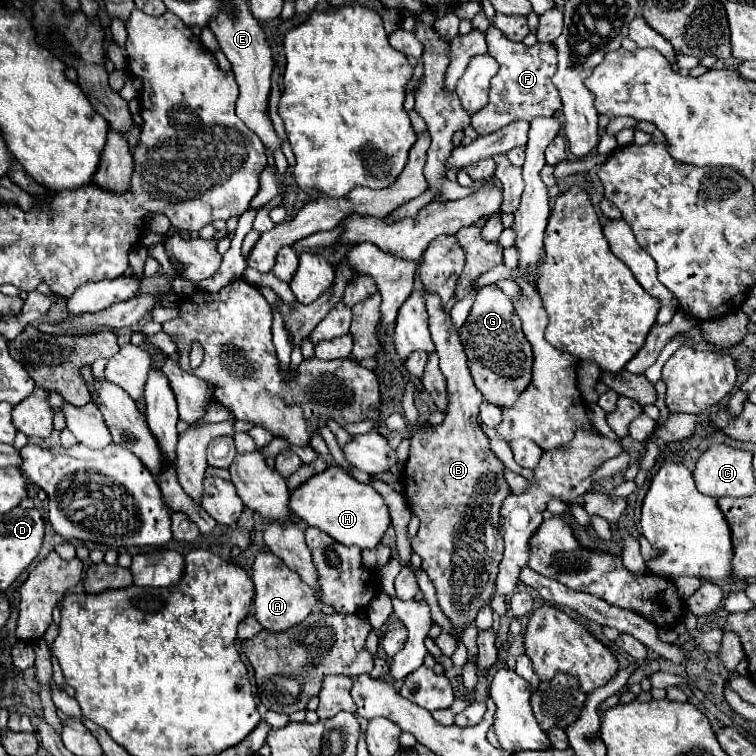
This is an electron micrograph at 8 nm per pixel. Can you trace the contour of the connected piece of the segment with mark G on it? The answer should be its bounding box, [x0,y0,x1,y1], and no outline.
[459,284,535,408]

